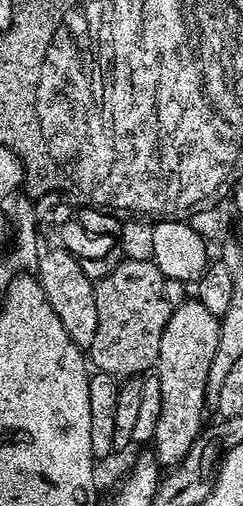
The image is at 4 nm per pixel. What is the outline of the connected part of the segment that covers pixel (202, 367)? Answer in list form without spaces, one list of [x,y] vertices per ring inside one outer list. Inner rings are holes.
[[[189,300],[179,306],[173,305],[172,315],[164,329],[162,348],[154,367],[154,377],[162,388],[162,412],[158,412],[158,428],[154,439],[154,457],[161,467],[171,468],[190,452],[200,437],[205,425],[204,406],[207,398],[207,377],[210,360],[218,349],[220,320],[209,312],[202,303]]]

